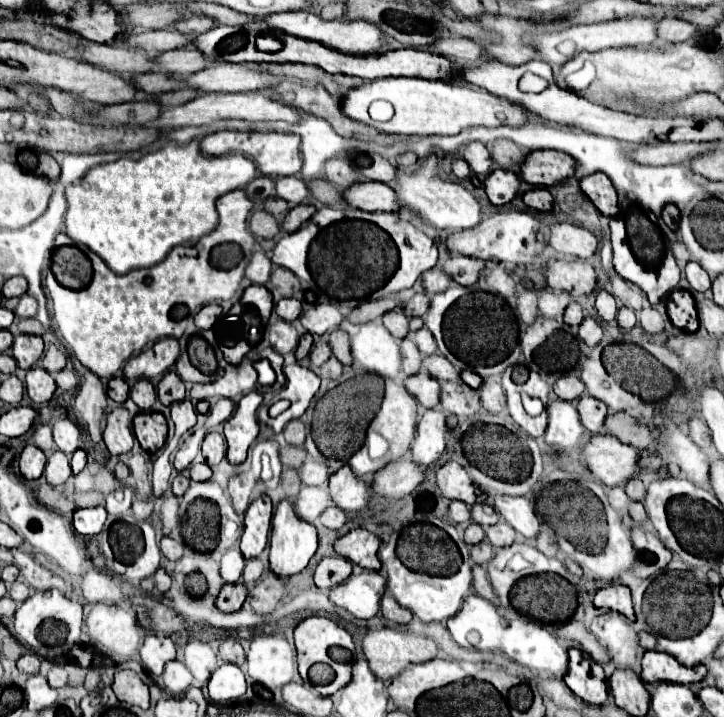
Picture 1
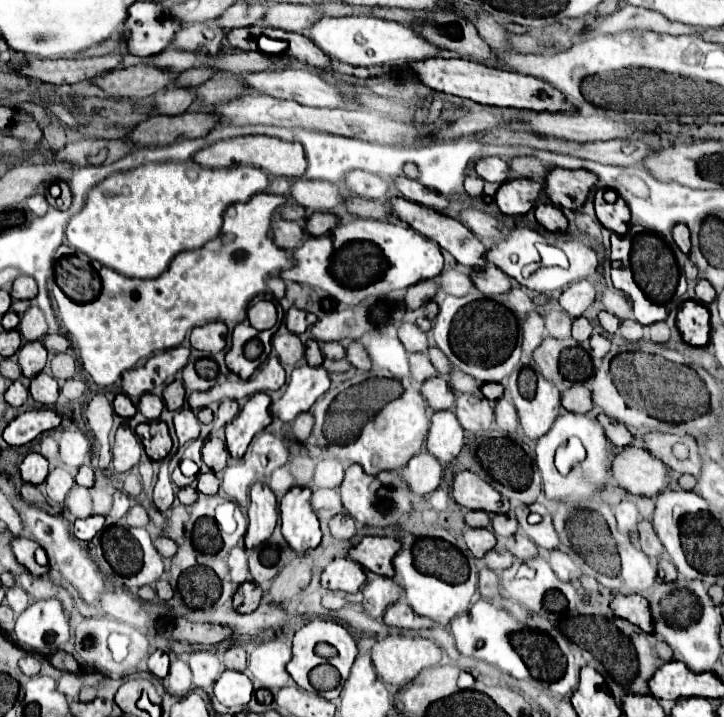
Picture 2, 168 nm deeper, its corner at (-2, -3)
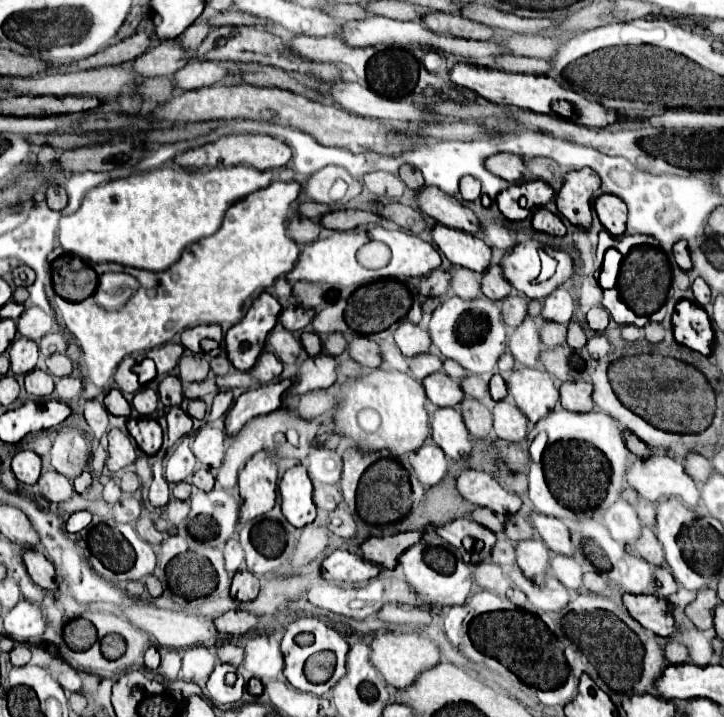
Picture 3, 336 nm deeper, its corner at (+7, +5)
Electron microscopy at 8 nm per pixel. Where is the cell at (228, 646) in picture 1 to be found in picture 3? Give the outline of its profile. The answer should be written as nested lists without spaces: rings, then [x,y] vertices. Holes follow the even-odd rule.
[[[227,642],[227,644],[223,644],[223,646],[217,648],[217,658],[221,662],[231,664],[231,666],[239,666],[241,660],[243,660],[243,648],[237,646],[237,644],[233,644],[233,642]],[[219,656],[223,656],[223,658],[219,658]]]

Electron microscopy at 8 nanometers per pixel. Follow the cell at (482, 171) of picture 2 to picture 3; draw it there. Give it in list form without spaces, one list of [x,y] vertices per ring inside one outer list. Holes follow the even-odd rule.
[[[499,152],[499,154],[493,154],[493,156],[485,158],[485,168],[489,172],[493,172],[495,176],[505,178],[507,182],[519,182],[527,174],[525,162],[521,160],[521,156],[507,154],[507,152]]]

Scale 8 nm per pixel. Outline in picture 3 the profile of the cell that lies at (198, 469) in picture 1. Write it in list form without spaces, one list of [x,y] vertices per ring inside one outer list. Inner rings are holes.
[[[197,470],[195,474],[193,474],[193,484],[197,486],[197,488],[201,488],[201,490],[211,490],[213,488],[213,484],[215,484],[215,478],[211,476],[211,472],[209,470]]]

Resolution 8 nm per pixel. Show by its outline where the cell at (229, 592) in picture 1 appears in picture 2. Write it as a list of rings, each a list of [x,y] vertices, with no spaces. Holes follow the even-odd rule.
[[[246,582],[238,588],[234,596],[234,608],[242,612],[252,612],[262,600],[262,588],[254,582]]]

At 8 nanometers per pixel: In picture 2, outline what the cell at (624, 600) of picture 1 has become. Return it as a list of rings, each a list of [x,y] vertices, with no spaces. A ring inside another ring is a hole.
[[[618,596],[612,600],[612,610],[616,616],[640,626],[644,632],[654,634],[652,630],[652,614],[650,614],[650,606],[648,600],[642,596]]]

